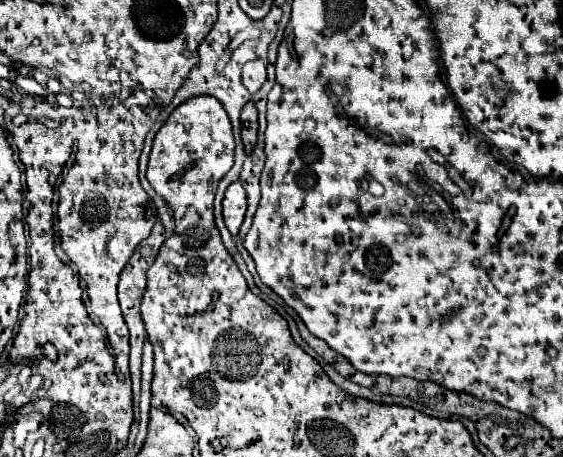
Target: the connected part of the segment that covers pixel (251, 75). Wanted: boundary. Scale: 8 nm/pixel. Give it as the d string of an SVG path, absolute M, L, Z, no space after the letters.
M251 60L243 66L243 84L249 92L257 92L267 80L267 70L263 60Z

